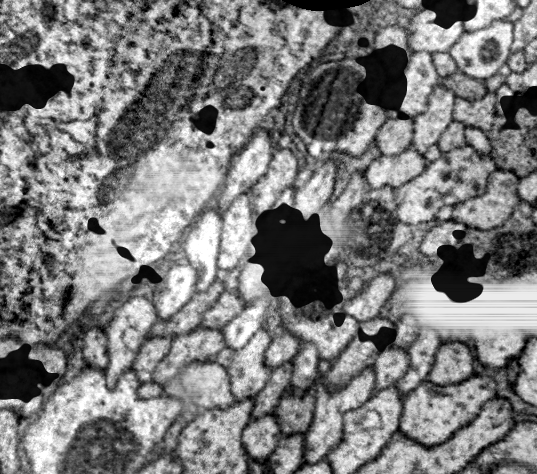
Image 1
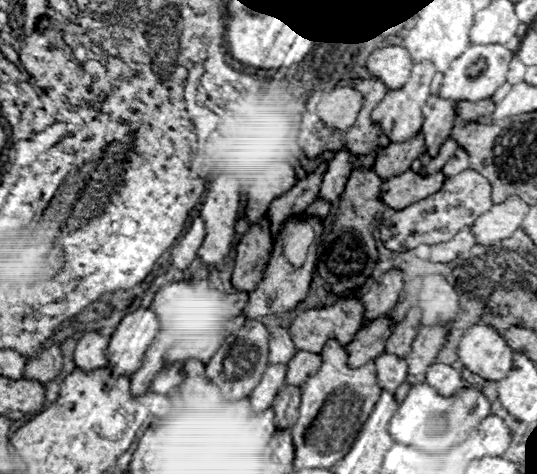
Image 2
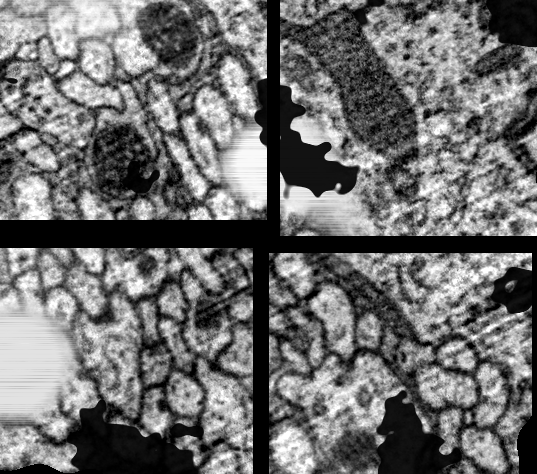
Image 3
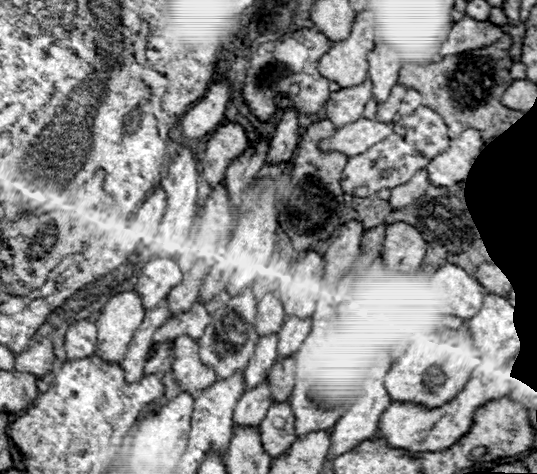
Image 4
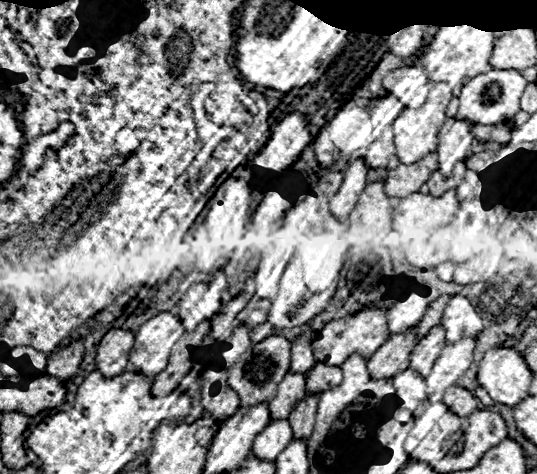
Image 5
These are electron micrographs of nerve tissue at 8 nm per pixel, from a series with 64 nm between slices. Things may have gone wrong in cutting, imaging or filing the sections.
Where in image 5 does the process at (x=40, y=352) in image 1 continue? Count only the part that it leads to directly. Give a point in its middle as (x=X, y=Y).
(x=67, y=363)

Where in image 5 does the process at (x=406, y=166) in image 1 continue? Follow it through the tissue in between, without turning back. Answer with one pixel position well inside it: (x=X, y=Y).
(x=414, y=215)

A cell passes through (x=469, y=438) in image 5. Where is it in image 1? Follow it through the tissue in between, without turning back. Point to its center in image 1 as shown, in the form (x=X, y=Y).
(x=433, y=413)

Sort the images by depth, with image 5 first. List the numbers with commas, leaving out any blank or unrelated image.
5, 2, 4, 3, 1

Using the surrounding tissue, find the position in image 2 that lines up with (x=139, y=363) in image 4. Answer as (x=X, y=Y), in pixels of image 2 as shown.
(x=141, y=386)

